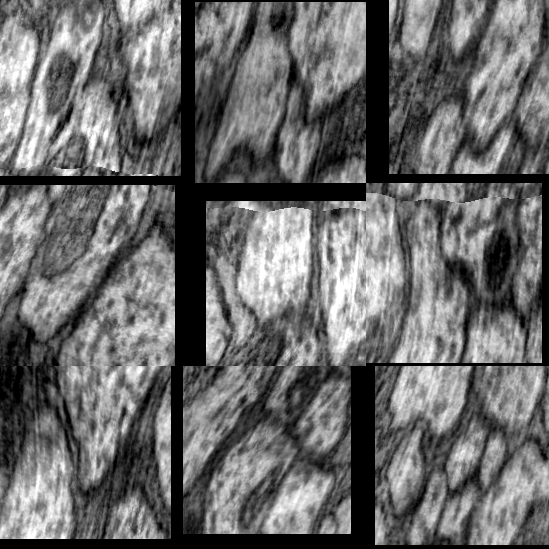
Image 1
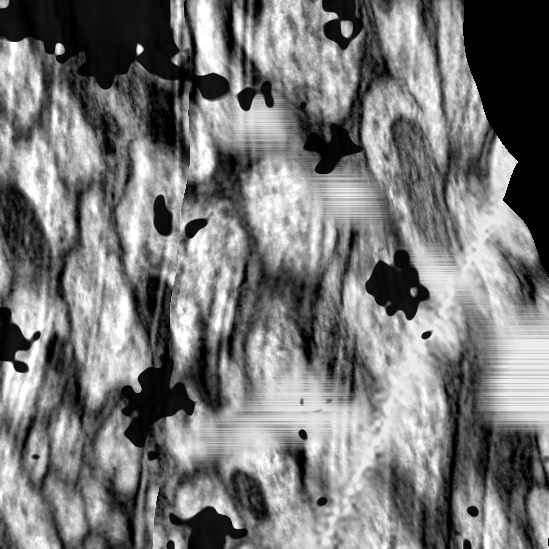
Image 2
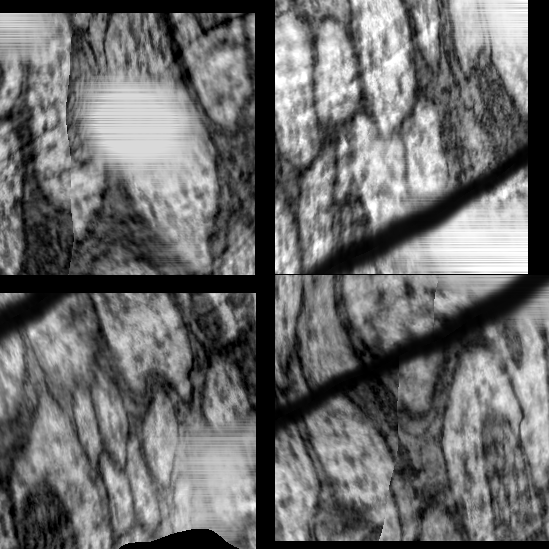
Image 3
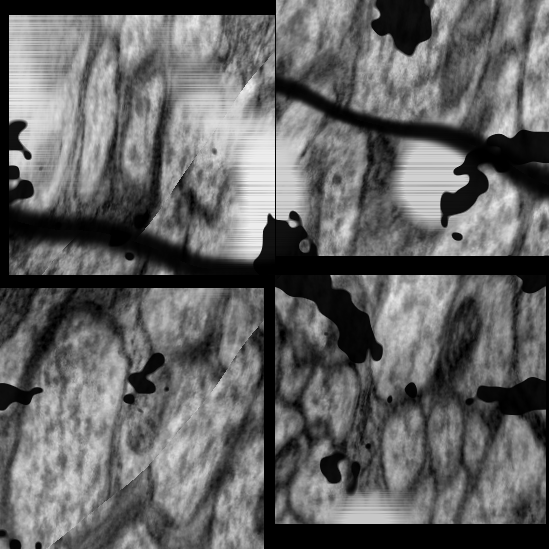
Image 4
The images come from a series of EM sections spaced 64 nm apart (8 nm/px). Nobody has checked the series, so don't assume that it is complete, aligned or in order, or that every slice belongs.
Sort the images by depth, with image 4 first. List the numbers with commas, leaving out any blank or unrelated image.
4, 2, 3, 1

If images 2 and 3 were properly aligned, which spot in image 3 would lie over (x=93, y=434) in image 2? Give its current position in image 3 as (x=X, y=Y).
(x=134, y=423)

